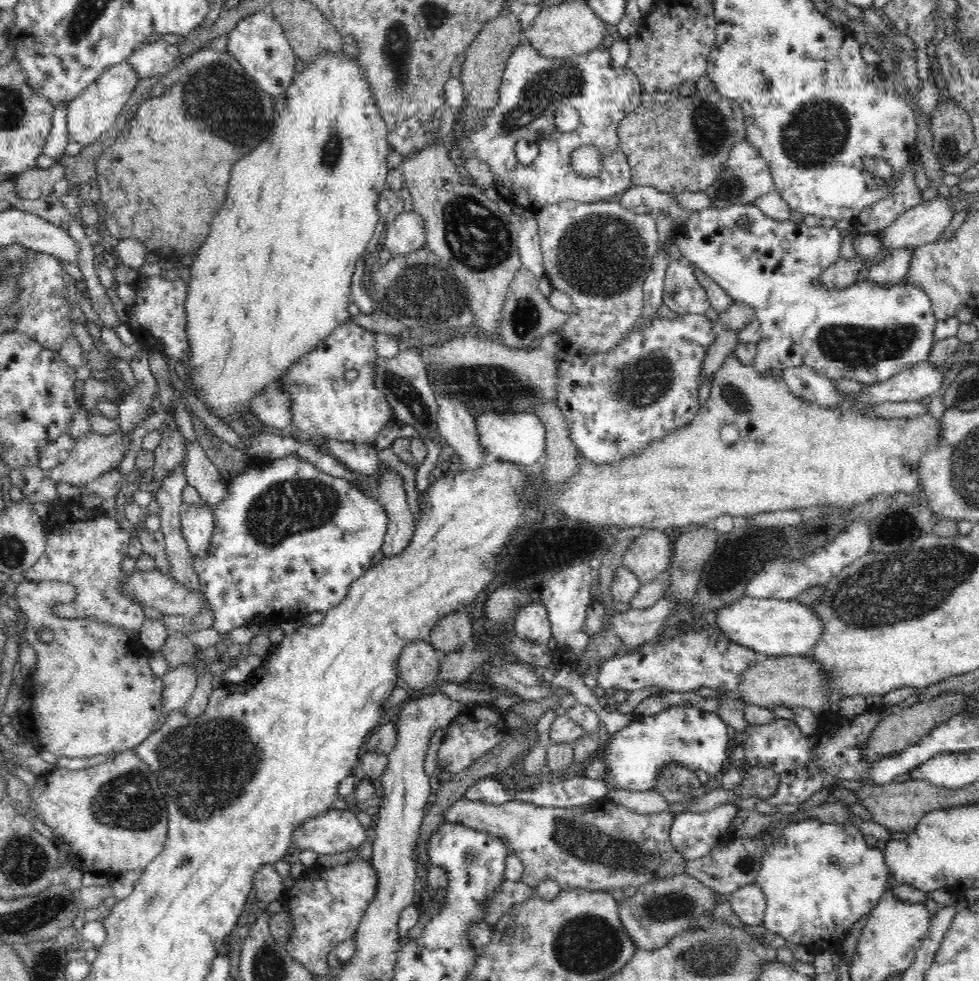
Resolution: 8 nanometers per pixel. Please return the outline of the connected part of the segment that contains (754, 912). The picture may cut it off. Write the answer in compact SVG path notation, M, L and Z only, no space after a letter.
M755 882L730 894L731 905L742 924L748 927L763 925L767 908L764 891Z

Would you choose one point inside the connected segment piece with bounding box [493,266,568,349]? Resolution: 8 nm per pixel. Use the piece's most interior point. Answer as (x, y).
(527, 315)

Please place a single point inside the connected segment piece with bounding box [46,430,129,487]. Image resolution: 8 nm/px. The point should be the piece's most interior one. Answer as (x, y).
(94, 455)

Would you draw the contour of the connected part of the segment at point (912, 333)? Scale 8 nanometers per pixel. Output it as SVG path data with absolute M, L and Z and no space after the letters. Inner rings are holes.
M732 205L729 208L710 208L710 210L702 212L694 211L688 223L674 233L672 240L675 241L685 259L693 262L700 270L703 270L718 286L728 293L728 296L732 297L732 300L749 304L754 309L753 318L760 321L763 335L757 342L757 355L753 366L762 373L767 374L773 370L783 371L785 368L806 365L813 368L820 376L825 376L831 381L840 380L840 378L850 378L850 380L857 380L862 384L868 385L876 382L886 382L891 376L928 360L928 356L930 356L932 338L934 338L934 329L938 320L936 320L928 295L920 287L906 285L904 281L891 287L878 287L872 285L872 281L866 280L863 283L854 283L848 288L827 289L819 283L822 273L827 268L833 267L841 259L840 247L842 246L843 238L842 233L836 227L808 227L805 223L791 222L791 220L788 220L788 222L776 222L772 221L772 218L767 218L756 205ZM740 216L748 216L750 221L748 230L738 226Z

